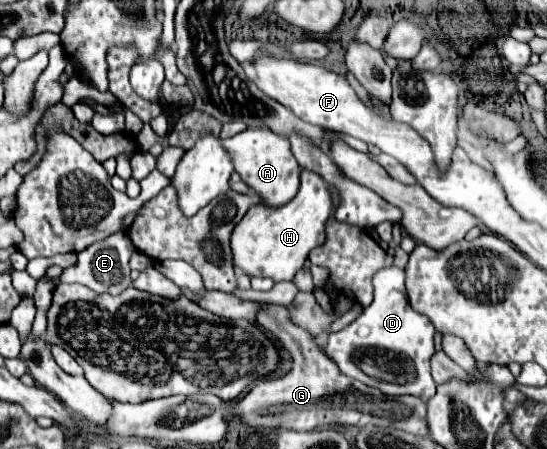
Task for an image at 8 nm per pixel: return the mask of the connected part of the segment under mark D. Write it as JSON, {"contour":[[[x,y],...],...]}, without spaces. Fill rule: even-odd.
{"contour":[[[399,267],[381,269],[373,277],[375,299],[363,313],[345,329],[329,333],[321,351],[351,379],[379,389],[383,395],[415,395],[425,401],[435,395],[435,381],[431,377],[429,361],[435,355],[433,333],[435,327],[427,317],[409,307],[405,291],[405,271]]]}

